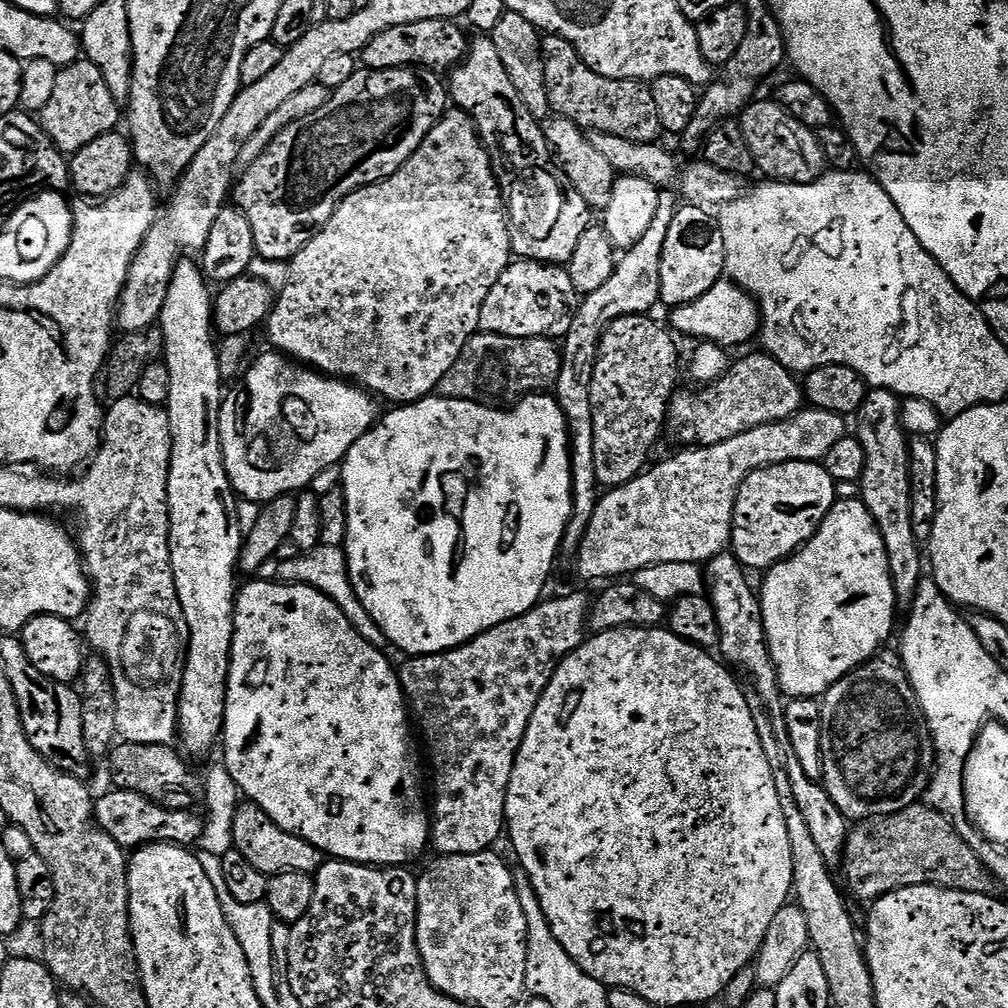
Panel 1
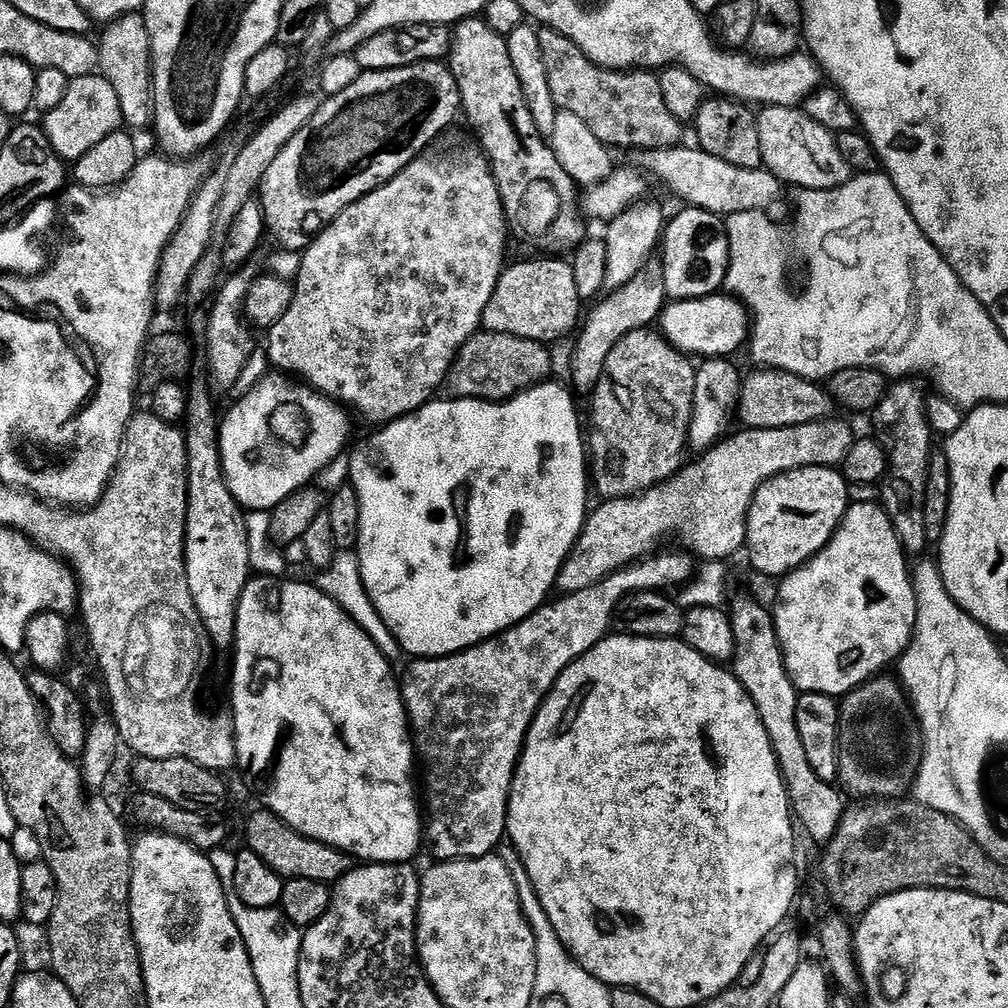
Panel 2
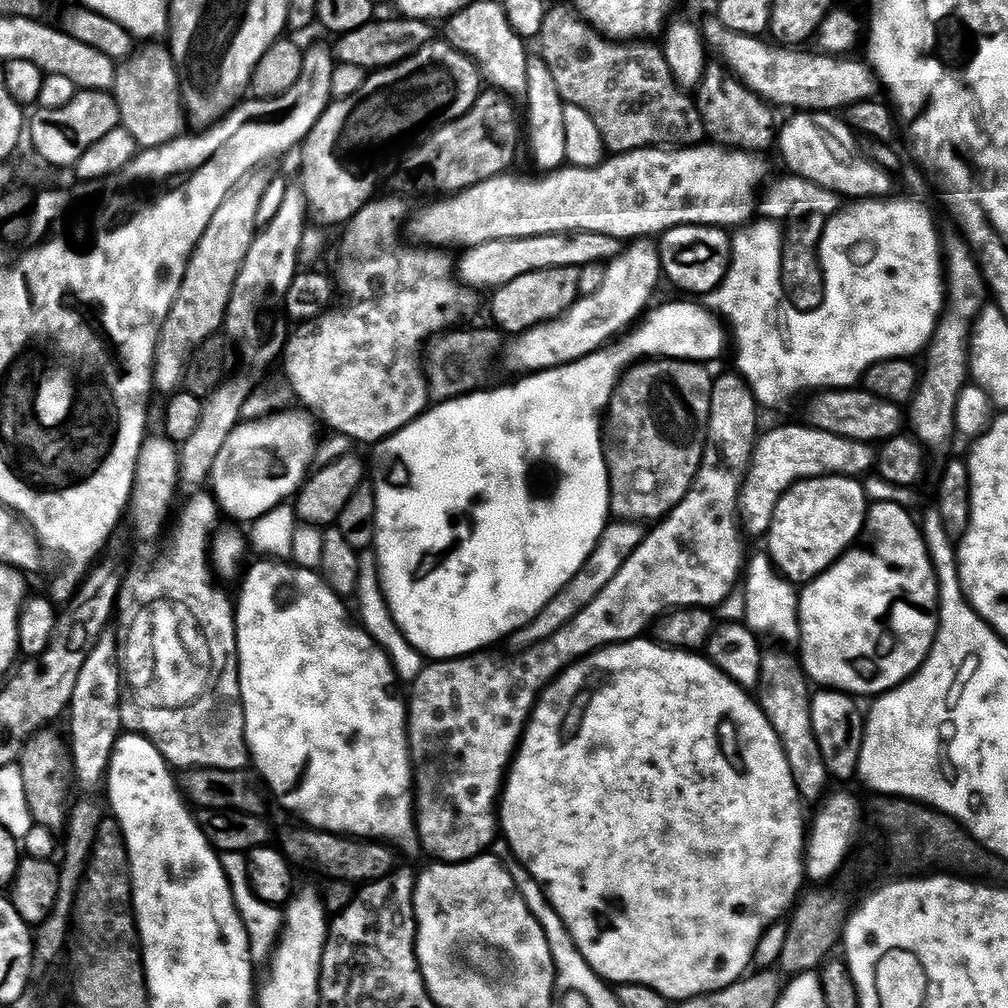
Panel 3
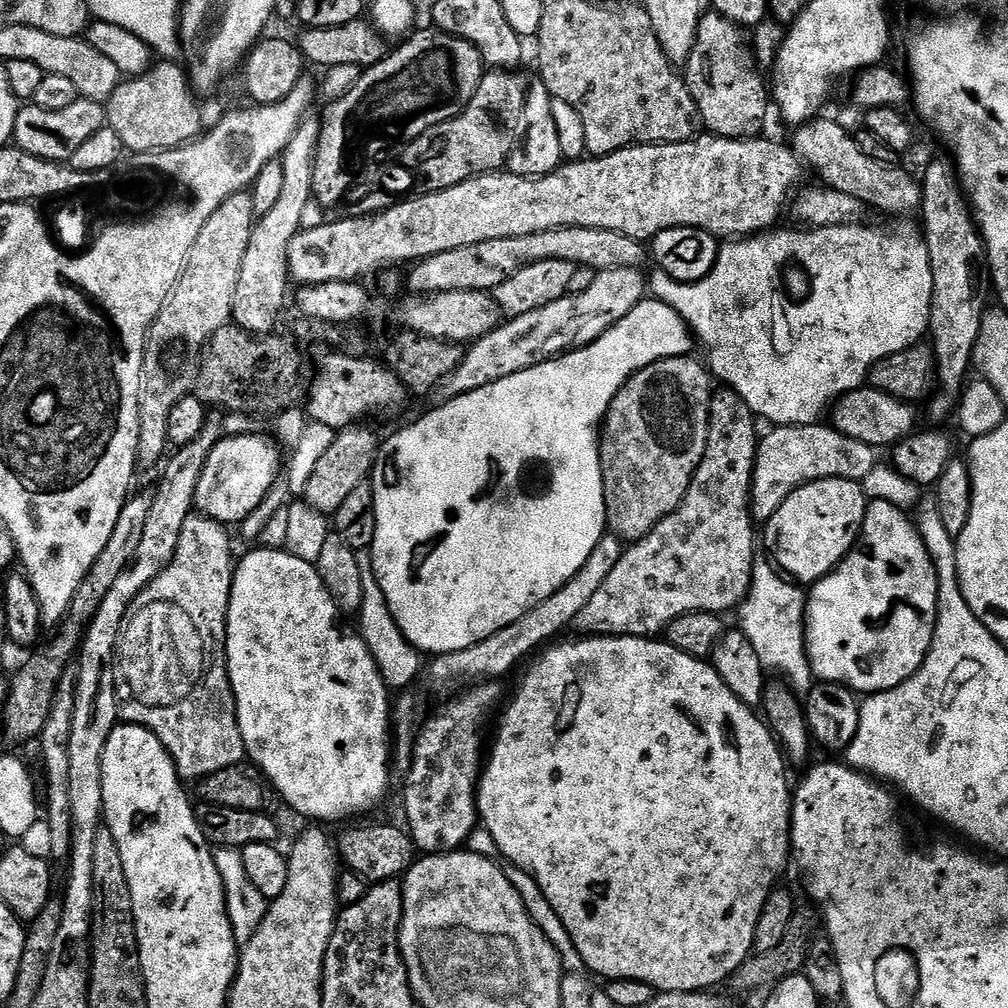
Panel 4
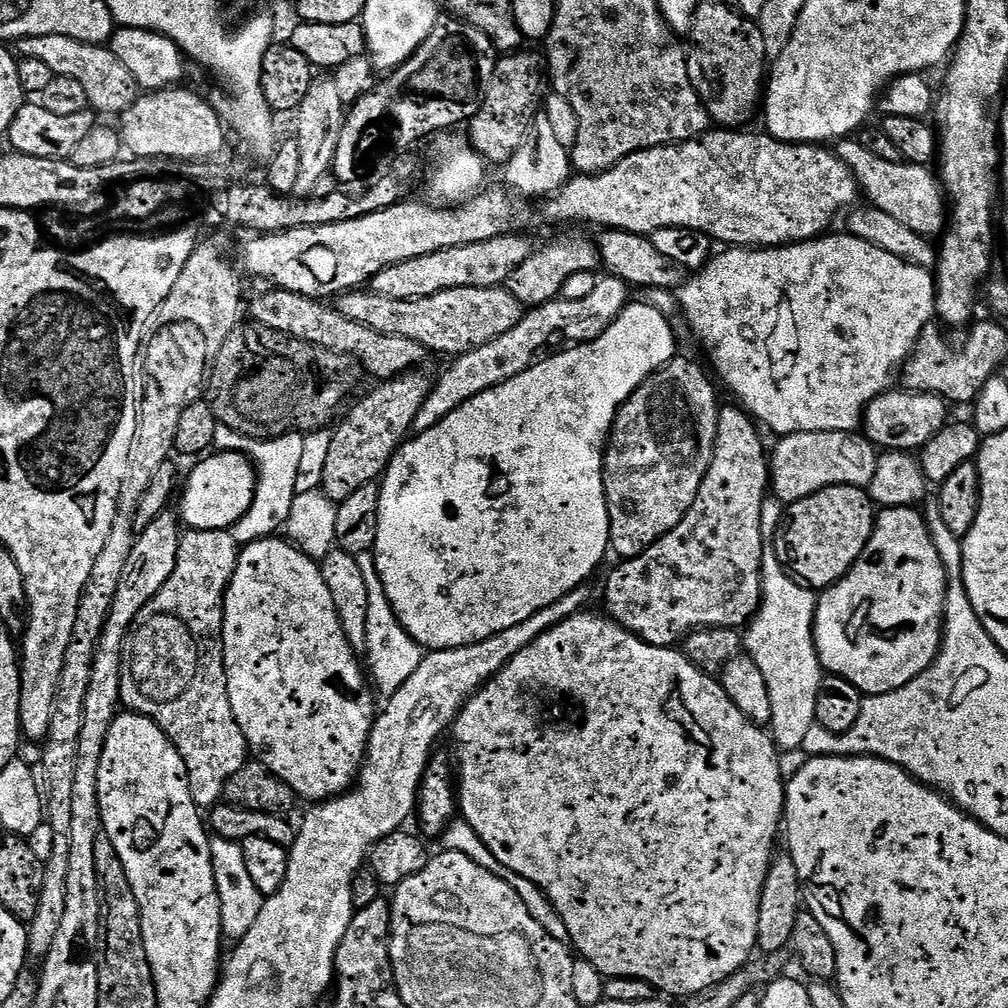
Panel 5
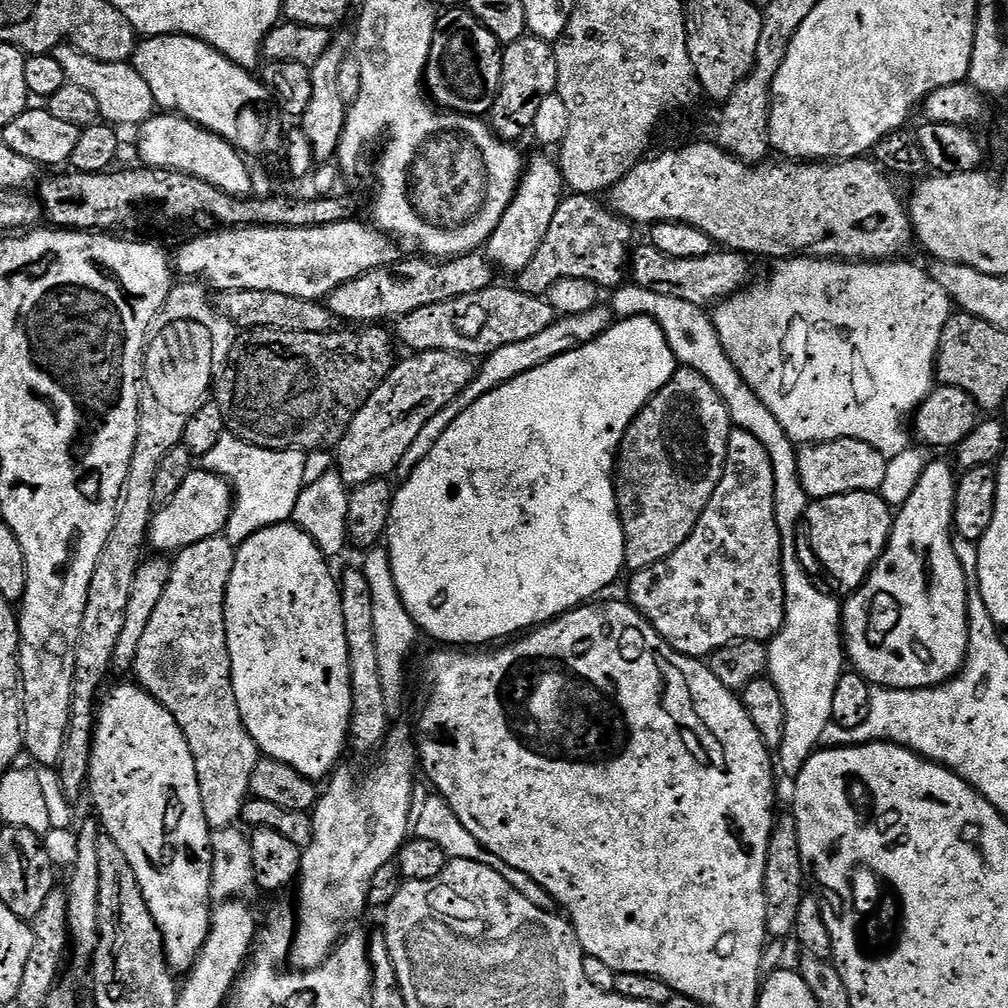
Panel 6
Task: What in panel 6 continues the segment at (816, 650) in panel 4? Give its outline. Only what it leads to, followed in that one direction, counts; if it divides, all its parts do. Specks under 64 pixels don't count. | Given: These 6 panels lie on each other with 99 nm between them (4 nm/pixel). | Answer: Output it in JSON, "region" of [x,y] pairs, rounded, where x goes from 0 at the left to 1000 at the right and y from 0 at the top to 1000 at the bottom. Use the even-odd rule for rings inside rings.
{"region":[[[922,455],[914,467],[910,481],[907,482],[906,489],[898,496],[897,500],[891,504],[885,517],[885,528],[881,531],[881,540],[877,543],[877,549],[870,554],[869,559],[865,561],[860,575],[840,592],[835,599],[835,630],[836,638],[839,640],[839,651],[843,656],[844,662],[852,667],[862,680],[875,683],[924,683],[921,677],[921,671],[917,671],[917,655],[925,659],[925,631],[917,635],[917,603],[929,603],[929,599],[917,599],[917,591],[948,591],[948,603],[952,603],[952,611],[948,611],[948,619],[952,619],[952,627],[960,627],[960,593],[962,590],[962,575],[956,572],[956,560],[952,557],[952,552],[948,549],[948,544],[944,541],[946,535],[945,508],[947,506],[948,485],[950,479],[949,469],[946,468],[940,472],[940,467],[945,464],[941,457]]]}

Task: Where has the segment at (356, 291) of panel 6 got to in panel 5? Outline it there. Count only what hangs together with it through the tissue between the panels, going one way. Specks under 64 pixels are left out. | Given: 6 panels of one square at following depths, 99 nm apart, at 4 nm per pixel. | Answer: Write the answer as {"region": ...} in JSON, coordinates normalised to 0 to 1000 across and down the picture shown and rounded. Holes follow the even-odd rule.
{"region":[[[501,232],[482,240],[439,246],[431,252],[421,252],[415,256],[397,260],[369,275],[368,289],[374,290],[379,296],[414,298],[427,296],[438,288],[495,286],[503,283],[504,277],[530,251],[527,240],[520,234],[512,233]]]}

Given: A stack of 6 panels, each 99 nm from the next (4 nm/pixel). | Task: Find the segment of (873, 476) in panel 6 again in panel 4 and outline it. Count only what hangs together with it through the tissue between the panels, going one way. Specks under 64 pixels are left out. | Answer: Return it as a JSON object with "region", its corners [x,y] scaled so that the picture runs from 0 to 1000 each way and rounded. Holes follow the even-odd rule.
{"region":[[[816,420],[797,421],[791,425],[765,426],[762,434],[755,436],[750,451],[750,470],[747,477],[746,511],[751,517],[760,518],[780,498],[786,488],[792,487],[798,480],[806,480],[810,476],[848,476],[857,478],[862,470],[871,463],[870,445],[864,444],[859,438],[851,438],[839,431],[835,431],[828,423],[816,425]]]}

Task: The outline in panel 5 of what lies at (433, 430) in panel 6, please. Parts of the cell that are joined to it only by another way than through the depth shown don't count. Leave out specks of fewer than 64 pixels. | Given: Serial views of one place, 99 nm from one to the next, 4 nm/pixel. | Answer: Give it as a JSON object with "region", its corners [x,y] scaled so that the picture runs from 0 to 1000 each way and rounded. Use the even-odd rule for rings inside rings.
{"region":[[[610,276],[592,277],[589,292],[573,300],[565,300],[559,296],[547,298],[542,305],[529,306],[517,319],[498,335],[490,335],[482,343],[463,349],[460,353],[451,354],[448,361],[440,369],[440,374],[430,384],[428,392],[411,415],[409,429],[416,431],[435,423],[442,411],[454,407],[463,397],[469,397],[474,391],[501,381],[506,375],[526,367],[538,357],[544,357],[564,345],[573,345],[592,337],[595,332],[612,317],[624,301],[624,283]]]}

